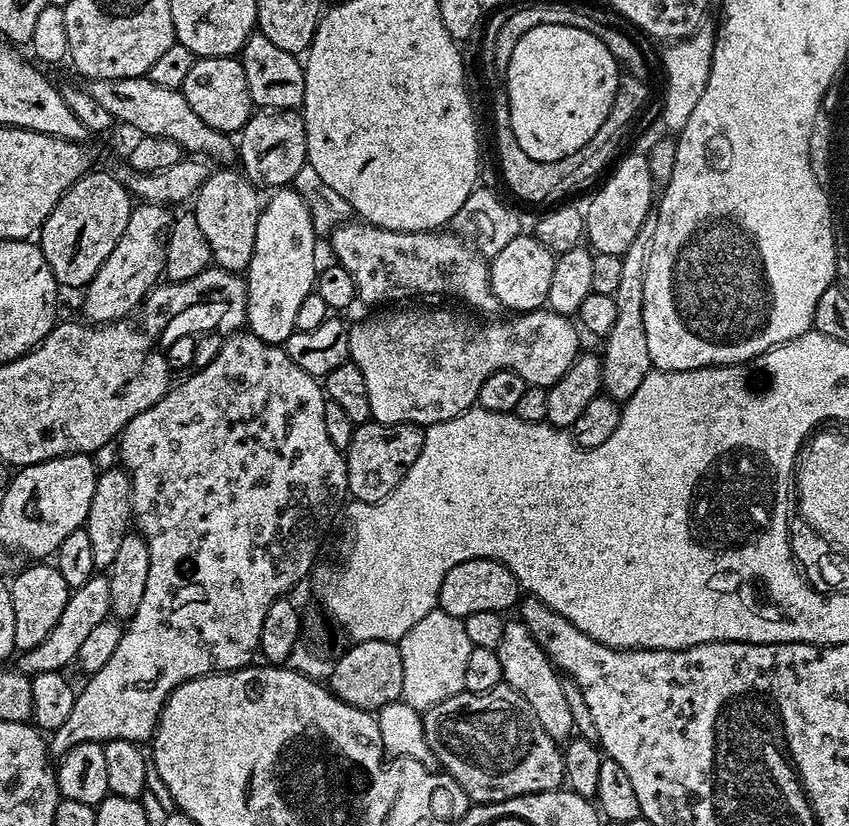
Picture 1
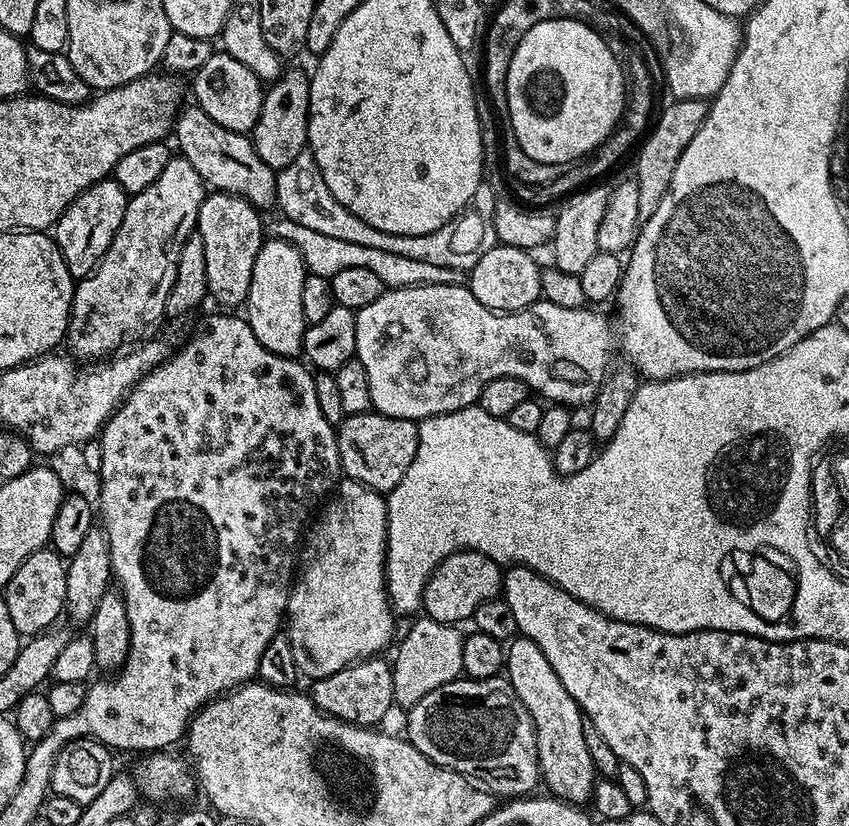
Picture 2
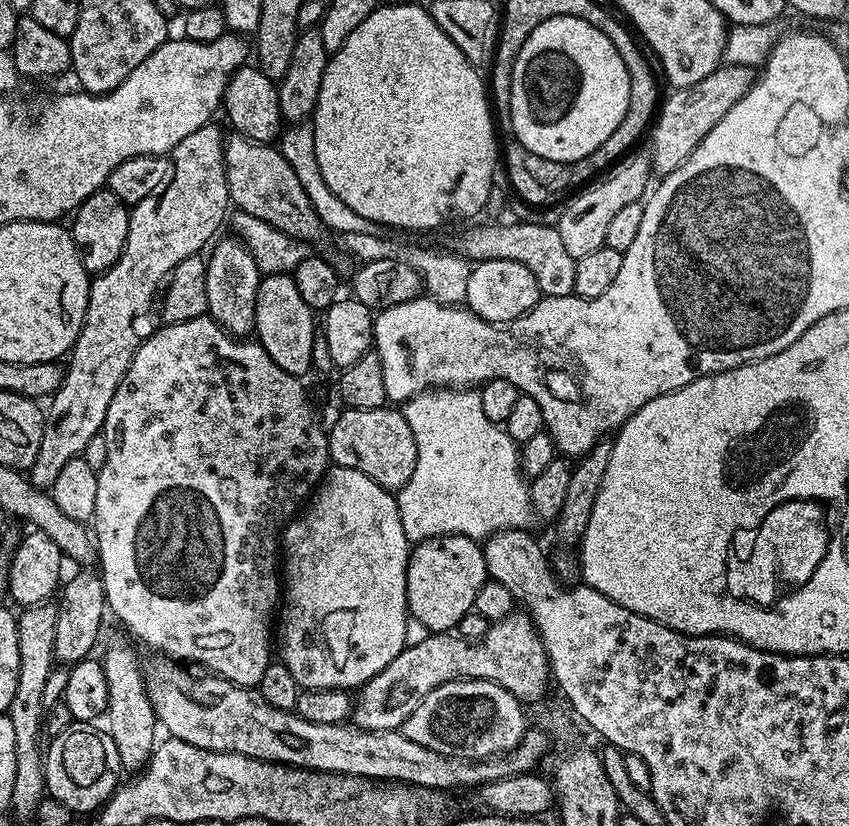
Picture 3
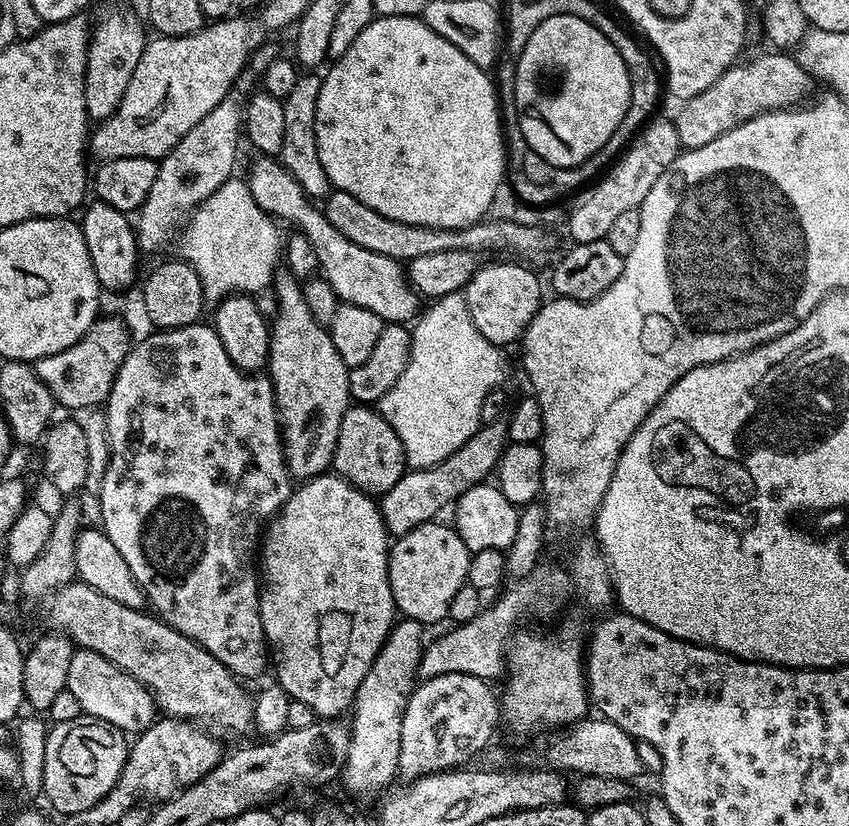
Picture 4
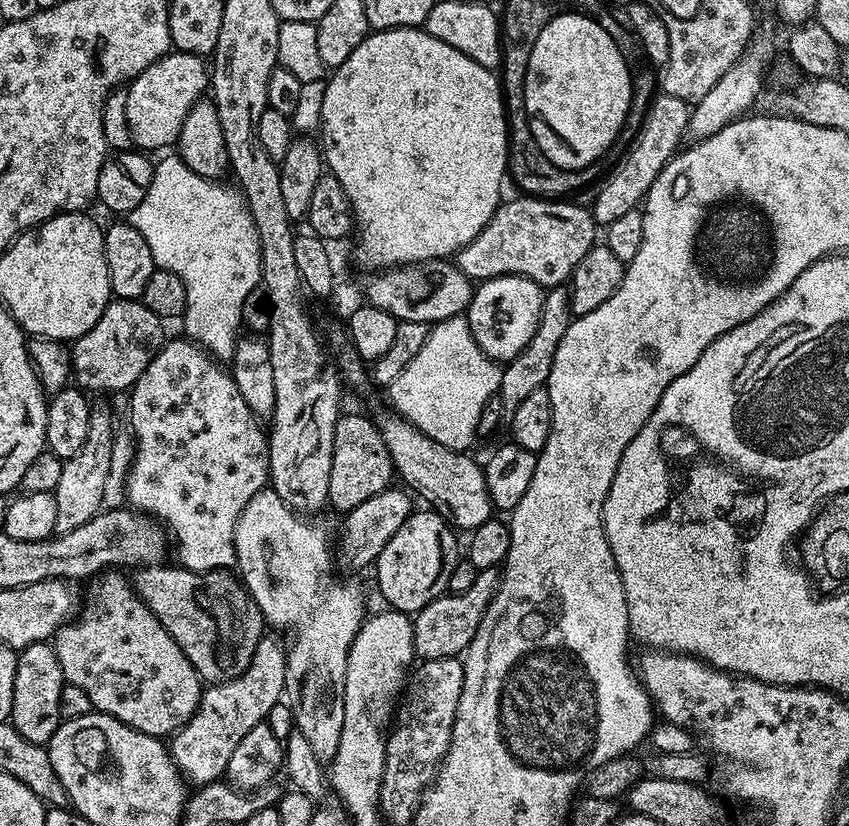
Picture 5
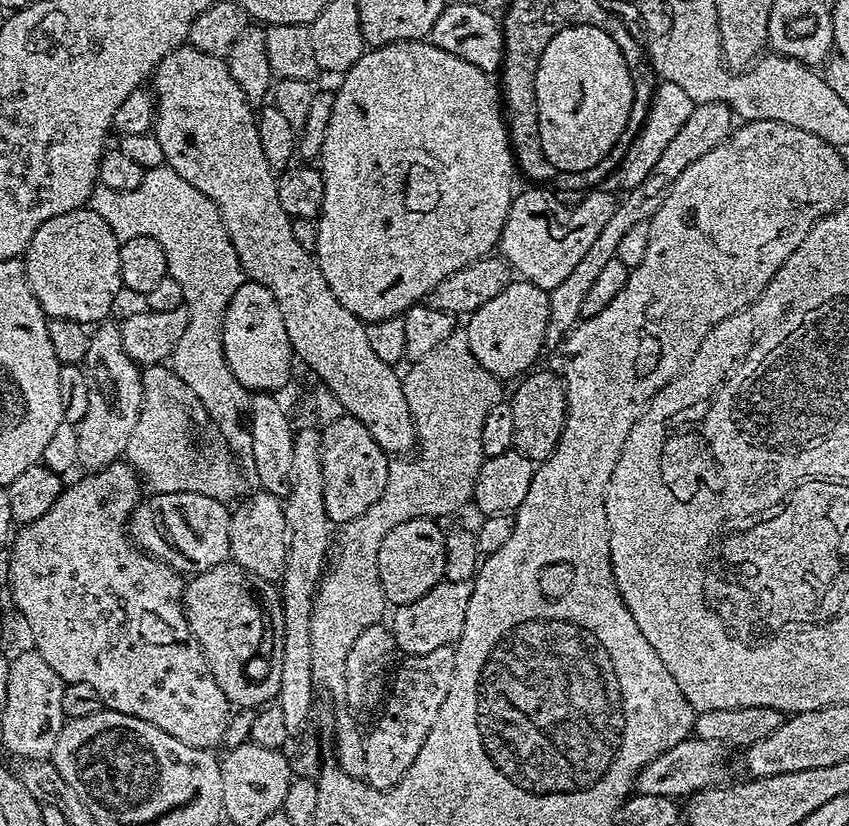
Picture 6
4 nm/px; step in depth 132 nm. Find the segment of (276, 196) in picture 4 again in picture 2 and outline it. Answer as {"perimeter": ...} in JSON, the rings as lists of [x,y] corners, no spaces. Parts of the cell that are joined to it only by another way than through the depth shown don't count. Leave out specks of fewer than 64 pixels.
{"perimeter":[[[198,106],[185,107],[174,121],[174,137],[179,155],[198,170],[209,189],[217,192],[229,192],[246,202],[250,202],[257,210],[272,208],[276,202],[276,172],[258,158],[251,139],[243,132],[226,130],[226,126],[218,126]]]}

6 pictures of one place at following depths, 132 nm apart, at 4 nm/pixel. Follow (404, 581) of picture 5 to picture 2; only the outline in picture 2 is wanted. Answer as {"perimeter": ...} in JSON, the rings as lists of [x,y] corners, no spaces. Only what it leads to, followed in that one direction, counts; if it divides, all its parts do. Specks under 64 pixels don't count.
{"perimeter":[[[451,552],[426,582],[422,601],[423,615],[440,623],[460,626],[463,620],[464,623],[471,621],[474,610],[478,610],[482,602],[497,599],[501,595],[503,583],[501,565],[495,564],[486,554]]]}

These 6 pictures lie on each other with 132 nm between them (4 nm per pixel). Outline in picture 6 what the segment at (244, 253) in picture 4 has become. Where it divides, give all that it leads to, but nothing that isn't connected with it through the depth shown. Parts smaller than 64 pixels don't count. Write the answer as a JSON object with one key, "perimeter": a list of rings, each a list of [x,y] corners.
{"perimeter":[[[170,167],[149,168],[144,173],[142,183],[134,190],[110,190],[110,186],[97,183],[96,189],[92,191],[90,207],[121,242],[139,236],[153,236],[166,250],[166,262],[168,263],[168,275],[174,278],[182,286],[184,304],[188,309],[188,321],[186,331],[182,338],[178,338],[178,346],[174,346],[170,357],[170,367],[176,372],[178,378],[194,392],[198,402],[205,408],[211,427],[220,431],[224,444],[236,455],[235,463],[238,465],[239,473],[244,476],[249,486],[258,485],[258,470],[254,470],[254,442],[250,442],[250,430],[246,426],[248,407],[252,401],[253,393],[249,392],[238,378],[230,370],[226,362],[226,354],[222,346],[222,326],[224,325],[224,311],[228,308],[230,298],[246,282],[242,266],[238,262],[238,254],[230,242],[230,234],[226,234],[226,226],[210,198],[202,194],[202,190],[194,190],[186,178],[182,178]]]}

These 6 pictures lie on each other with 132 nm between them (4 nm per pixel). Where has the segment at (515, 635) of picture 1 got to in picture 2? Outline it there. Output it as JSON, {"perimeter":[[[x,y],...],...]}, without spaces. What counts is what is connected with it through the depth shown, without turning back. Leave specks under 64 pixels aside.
{"perimeter":[[[516,638],[507,645],[506,679],[534,722],[543,787],[548,787],[545,789],[555,799],[577,806],[587,805],[592,799],[598,773],[590,758],[590,750],[586,750],[586,734],[582,734],[586,717],[574,698],[570,698],[566,686],[562,686],[558,674],[554,674],[554,666],[546,662],[546,654],[542,654],[533,640]]]}

